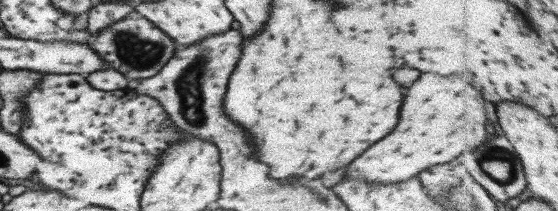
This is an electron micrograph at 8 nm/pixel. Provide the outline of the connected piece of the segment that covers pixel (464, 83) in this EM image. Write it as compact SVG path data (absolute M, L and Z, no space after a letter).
M421 74L421 78L415 80L411 88L407 88L395 130L365 150L361 158L355 158L351 162L351 172L347 170L347 176L377 184L403 182L418 176L430 166L454 162L462 154L473 154L488 141L487 124L487 98L473 86L473 76L459 78Z

